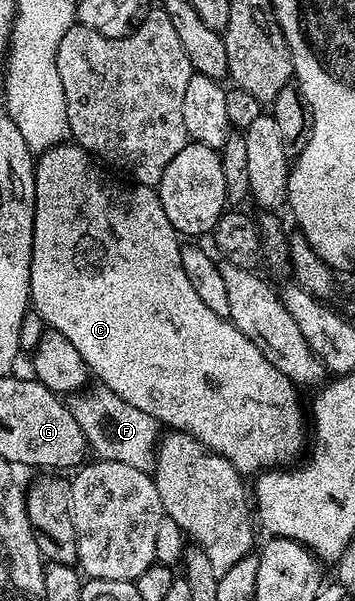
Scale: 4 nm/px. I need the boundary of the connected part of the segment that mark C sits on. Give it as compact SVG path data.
M66 141L57 147L40 152L36 156L33 172L35 173L35 225L33 226L33 256L31 257L31 281L29 282L29 298L31 307L42 319L46 328L63 333L79 357L83 357L89 374L100 386L111 393L123 397L127 405L135 405L135 409L143 409L143 413L151 413L158 424L167 426L177 433L192 435L208 451L222 455L237 471L242 473L260 473L284 466L287 461L293 460L303 447L303 411L300 407L301 399L297 396L298 384L286 382L281 375L269 367L261 353L243 333L233 331L228 318L224 314L216 315L207 304L201 300L197 292L197 283L183 271L183 262L180 261L182 244L177 243L179 233L167 221L167 213L163 213L163 205L159 201L156 190L140 185L124 187L113 179L108 179L102 168L91 158L88 151L78 147L72 141Z

